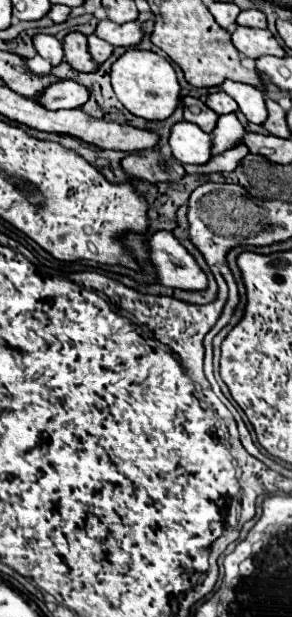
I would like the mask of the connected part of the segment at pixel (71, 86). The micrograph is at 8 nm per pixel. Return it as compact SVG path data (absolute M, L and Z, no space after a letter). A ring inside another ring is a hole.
M62 80L44 90L44 94L38 98L42 106L48 110L72 110L72 108L82 108L90 98L90 92L86 86L72 82L72 80Z

